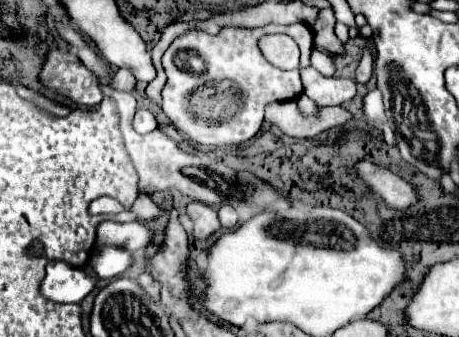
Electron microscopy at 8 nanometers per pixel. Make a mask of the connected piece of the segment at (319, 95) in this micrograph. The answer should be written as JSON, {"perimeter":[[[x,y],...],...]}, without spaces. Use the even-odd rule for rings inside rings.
{"perimeter":[[[306,67],[302,73],[302,85],[304,95],[308,95],[316,105],[342,105],[344,101],[350,101],[356,95],[356,83],[350,79],[336,79],[336,77],[324,77],[314,67]]]}

